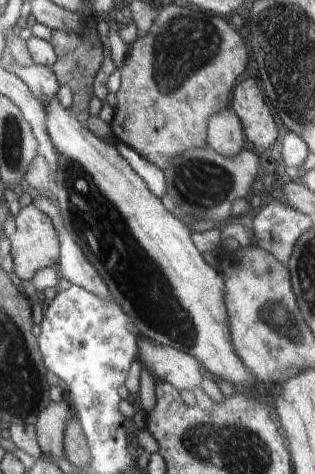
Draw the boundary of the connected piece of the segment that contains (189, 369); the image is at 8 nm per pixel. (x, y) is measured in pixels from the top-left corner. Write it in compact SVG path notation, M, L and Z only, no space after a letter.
M146 338L141 342L141 355L139 361L142 364L142 369L146 367L156 382L170 383L180 390L192 390L201 386L203 372L200 371L200 365L197 359L185 352L176 350L170 345L161 345L156 342L148 342Z

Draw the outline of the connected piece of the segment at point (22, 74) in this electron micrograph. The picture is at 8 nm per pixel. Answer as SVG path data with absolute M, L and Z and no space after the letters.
M8 57L8 62L6 62L6 70L10 72L14 72L15 75L18 75L31 90L31 93L41 102L44 97L51 97L52 95L56 95L59 89L59 82L57 76L54 75L54 71L52 71L52 67L41 65L38 63L33 63L28 67L20 66L16 61L10 62L10 57Z

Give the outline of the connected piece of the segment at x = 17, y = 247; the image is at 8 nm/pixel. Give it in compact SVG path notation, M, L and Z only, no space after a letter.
M34 203L21 207L14 222L16 223L16 235L10 238L9 255L14 262L14 272L22 280L31 281L38 269L54 268L54 264L58 262L58 252L61 252L61 244L58 244L59 236L52 226L49 215L43 213Z

